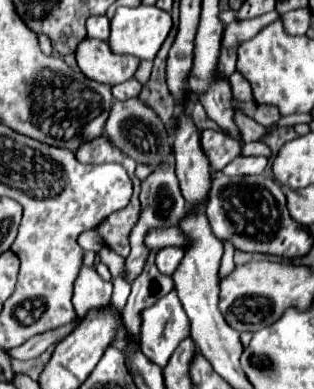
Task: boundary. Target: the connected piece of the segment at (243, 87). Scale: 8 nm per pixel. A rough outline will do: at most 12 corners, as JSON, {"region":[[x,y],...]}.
{"region":[[239,72],[229,78],[237,100],[253,100],[251,86]]}

